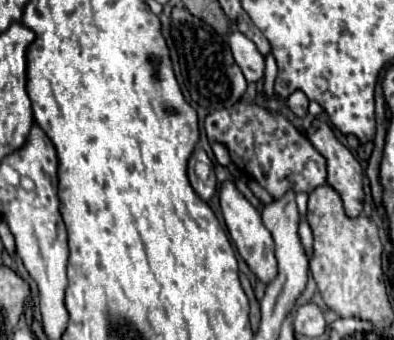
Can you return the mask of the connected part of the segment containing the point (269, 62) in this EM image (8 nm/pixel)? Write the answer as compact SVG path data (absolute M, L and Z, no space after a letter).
M267 53L267 55L265 55L265 93L267 93L267 95L273 95L273 81L275 81L275 75L277 75L275 59L271 57L271 53Z

